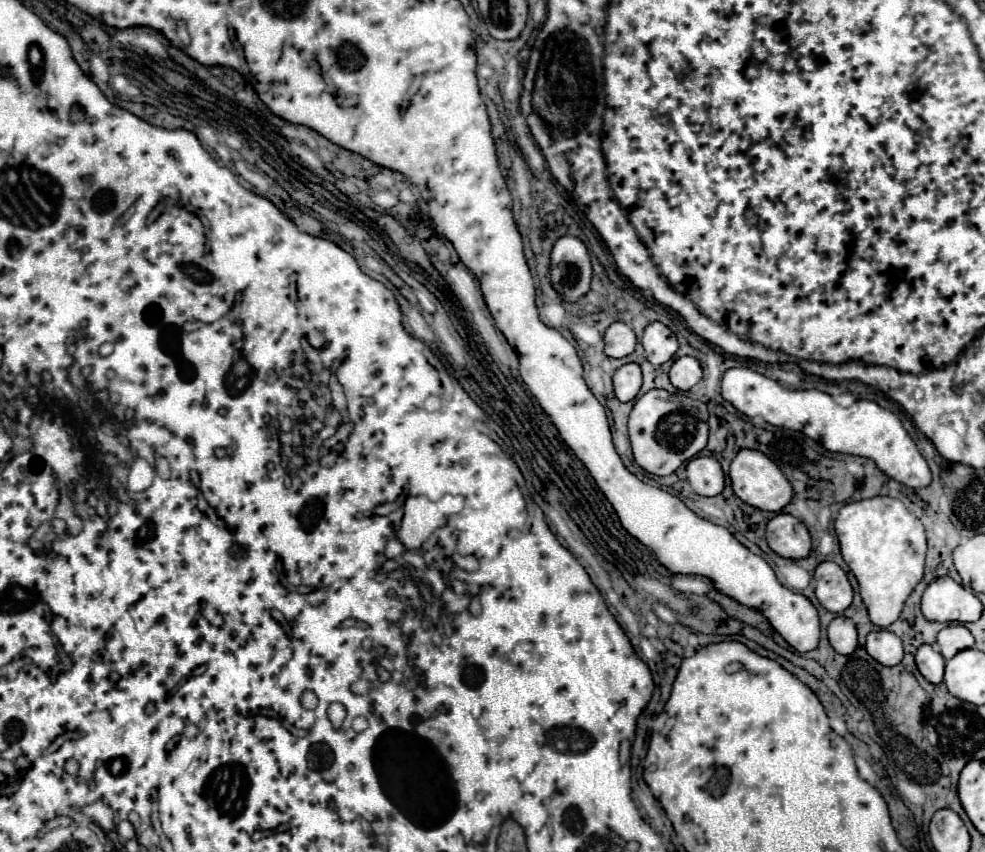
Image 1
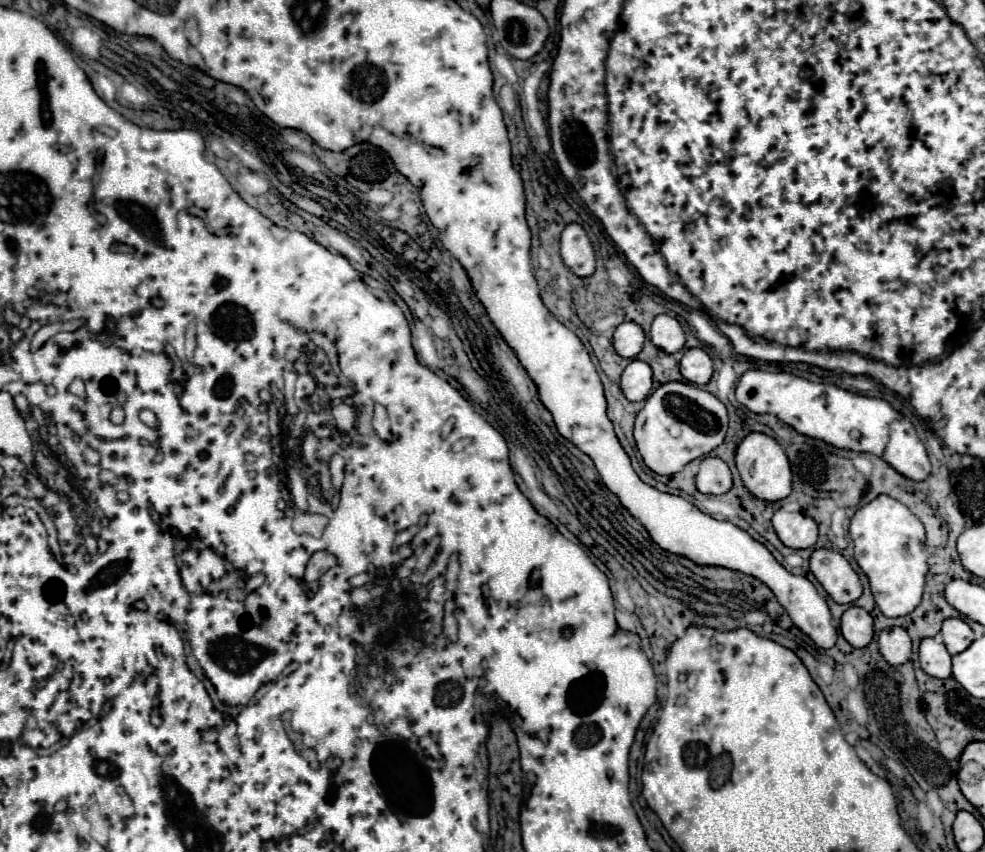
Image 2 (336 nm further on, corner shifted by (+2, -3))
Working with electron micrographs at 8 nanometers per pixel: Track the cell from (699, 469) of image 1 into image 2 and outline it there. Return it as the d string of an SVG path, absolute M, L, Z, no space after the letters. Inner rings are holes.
M704 458L696 476L696 486L704 494L724 494L732 488L732 474L724 460Z

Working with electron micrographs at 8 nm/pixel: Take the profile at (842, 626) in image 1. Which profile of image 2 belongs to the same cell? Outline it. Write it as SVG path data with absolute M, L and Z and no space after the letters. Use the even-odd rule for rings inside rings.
M850 606L842 616L840 632L854 648L868 646L874 638L874 624L870 612L860 606Z

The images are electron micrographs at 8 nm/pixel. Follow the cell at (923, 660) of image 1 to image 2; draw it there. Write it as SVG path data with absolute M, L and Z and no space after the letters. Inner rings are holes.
M924 638L920 642L920 664L926 674L934 678L950 678L952 676L950 658L952 656L946 650L944 642L936 638Z

